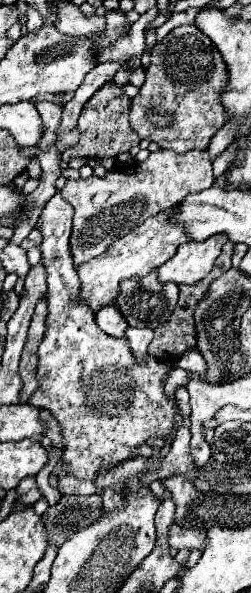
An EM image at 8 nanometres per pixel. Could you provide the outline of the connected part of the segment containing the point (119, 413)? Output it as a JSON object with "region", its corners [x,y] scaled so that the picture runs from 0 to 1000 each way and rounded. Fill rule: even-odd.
{"region":[[[235,324],[179,344],[155,368],[171,395],[163,425],[195,479],[195,536],[179,570],[147,590],[147,637],[155,658],[195,678],[179,688],[219,698],[243,722],[267,799],[378,813],[394,793],[434,793],[474,779],[538,772],[538,759],[594,739],[665,742],[697,725],[705,678],[649,658],[689,614],[625,610],[602,600],[586,600],[586,610],[538,610],[506,570],[410,563],[355,516],[307,509],[315,469],[275,422],[283,368],[291,347]]]}

